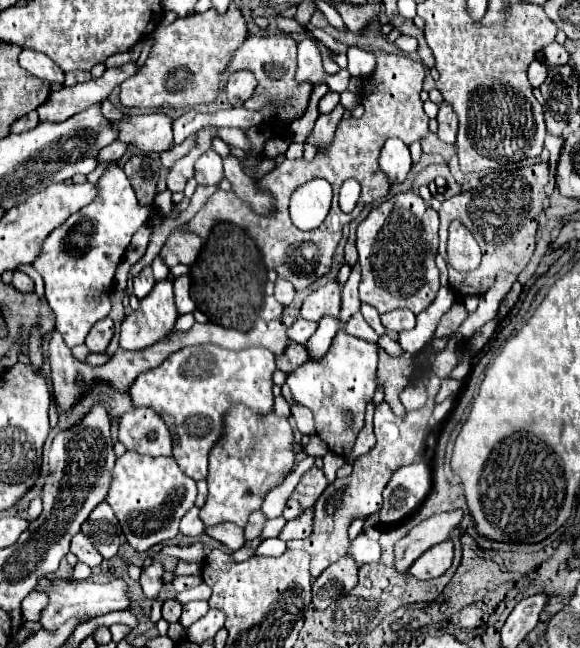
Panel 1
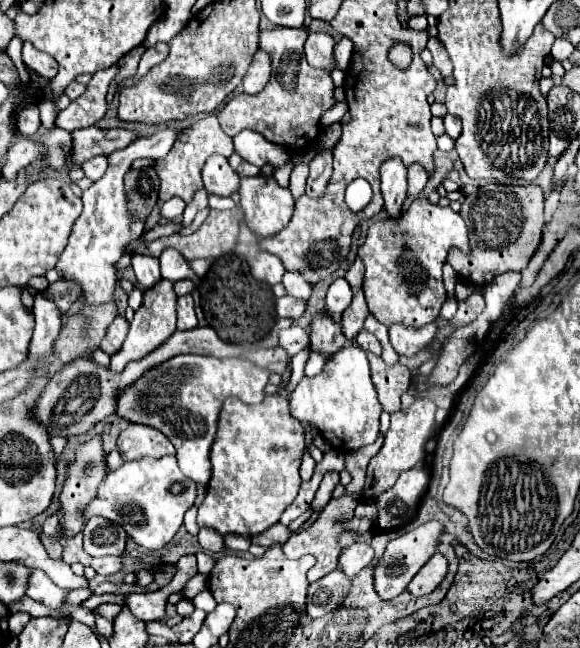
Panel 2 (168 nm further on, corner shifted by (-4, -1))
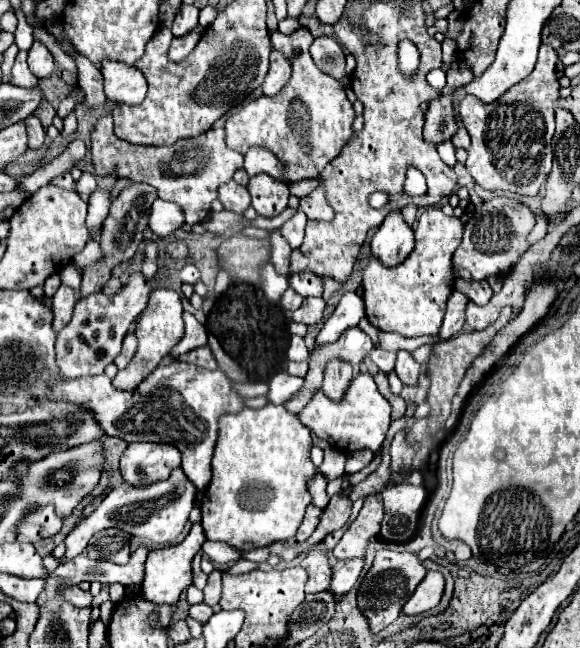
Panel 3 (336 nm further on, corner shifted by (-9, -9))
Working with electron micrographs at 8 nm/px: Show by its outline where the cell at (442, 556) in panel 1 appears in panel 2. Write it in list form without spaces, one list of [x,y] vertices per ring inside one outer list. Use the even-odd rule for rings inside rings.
[[[437,552],[427,560],[427,564],[421,568],[421,572],[415,574],[415,578],[411,580],[407,590],[413,596],[425,596],[425,594],[433,592],[439,586],[439,582],[443,582],[447,570],[449,570],[447,558]]]

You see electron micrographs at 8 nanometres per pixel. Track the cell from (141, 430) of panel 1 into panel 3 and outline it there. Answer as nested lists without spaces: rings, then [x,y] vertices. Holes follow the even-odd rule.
[[[132,442],[120,458],[122,478],[132,486],[148,486],[166,480],[176,468],[180,468],[180,452],[170,444]]]

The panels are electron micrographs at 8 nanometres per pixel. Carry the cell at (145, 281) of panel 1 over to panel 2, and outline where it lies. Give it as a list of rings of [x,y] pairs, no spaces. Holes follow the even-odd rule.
[[[133,254],[133,270],[137,276],[137,282],[141,290],[151,290],[161,282],[161,272],[159,272],[159,260],[151,256],[141,256]]]

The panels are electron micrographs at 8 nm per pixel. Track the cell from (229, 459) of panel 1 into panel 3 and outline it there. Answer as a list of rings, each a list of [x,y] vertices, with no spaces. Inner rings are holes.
[[[266,404],[256,410],[244,408],[242,412],[220,416],[218,442],[212,458],[212,480],[202,498],[202,528],[206,532],[206,538],[226,542],[240,552],[294,538],[298,526],[302,524],[306,508],[312,504],[308,482],[318,472],[318,468],[310,460],[310,448],[310,430],[284,406]]]

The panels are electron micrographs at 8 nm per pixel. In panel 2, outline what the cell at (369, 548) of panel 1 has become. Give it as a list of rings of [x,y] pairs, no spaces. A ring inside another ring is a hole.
[[[351,544],[349,548],[343,550],[339,558],[339,564],[349,578],[353,578],[359,570],[369,566],[371,562],[373,562],[373,548],[369,544]]]

